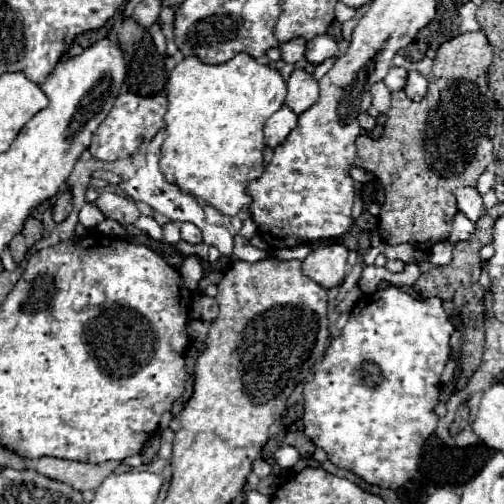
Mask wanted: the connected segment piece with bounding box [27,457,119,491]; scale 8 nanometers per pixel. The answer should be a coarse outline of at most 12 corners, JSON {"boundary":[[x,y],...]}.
{"boundary":[[39,457],[29,469],[77,491],[95,491],[117,461],[93,463]]}

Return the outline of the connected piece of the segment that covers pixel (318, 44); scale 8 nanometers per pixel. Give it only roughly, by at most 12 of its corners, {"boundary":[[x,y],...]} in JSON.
{"boundary":[[331,35],[307,41],[307,61],[313,65],[337,53]]}

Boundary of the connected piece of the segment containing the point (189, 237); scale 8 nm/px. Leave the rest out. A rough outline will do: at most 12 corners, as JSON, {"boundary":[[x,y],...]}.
{"boundary":[[181,223],[181,239],[201,243],[201,231],[193,223]]}

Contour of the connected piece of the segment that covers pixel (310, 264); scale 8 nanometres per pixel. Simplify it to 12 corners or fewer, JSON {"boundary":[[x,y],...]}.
{"boundary":[[339,243],[317,247],[303,273],[325,289],[339,287],[347,253]]}

